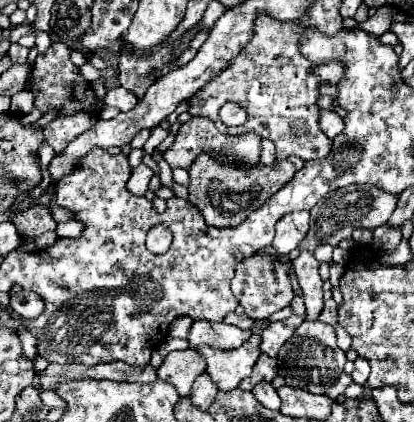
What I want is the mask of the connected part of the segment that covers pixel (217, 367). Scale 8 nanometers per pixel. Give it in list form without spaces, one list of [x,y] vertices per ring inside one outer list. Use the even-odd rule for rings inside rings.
[[[252,335],[236,349],[214,349],[210,345],[198,347],[198,351],[206,357],[208,373],[220,391],[232,391],[242,379],[252,373],[256,359],[262,353],[260,341],[260,335]]]

